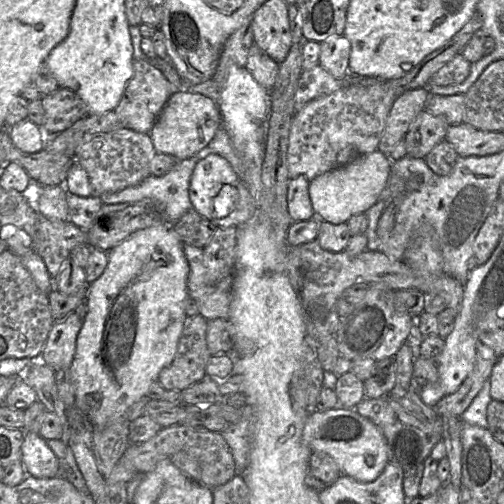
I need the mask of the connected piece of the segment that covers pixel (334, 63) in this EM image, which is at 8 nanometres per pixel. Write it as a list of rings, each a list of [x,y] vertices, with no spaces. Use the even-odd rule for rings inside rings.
[[[345,35],[331,36],[321,44],[319,64],[334,78],[343,79],[349,72],[351,44]]]

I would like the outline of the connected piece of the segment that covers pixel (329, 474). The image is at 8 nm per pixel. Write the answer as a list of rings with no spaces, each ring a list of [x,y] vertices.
[[[312,452],[305,483],[320,492],[334,484],[342,475],[331,456],[323,452]]]

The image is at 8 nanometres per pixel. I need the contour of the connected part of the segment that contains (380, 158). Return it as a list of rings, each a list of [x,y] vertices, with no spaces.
[[[380,150],[359,155],[344,166],[325,172],[310,181],[309,196],[314,215],[334,224],[347,222],[379,201],[388,185],[391,161]]]

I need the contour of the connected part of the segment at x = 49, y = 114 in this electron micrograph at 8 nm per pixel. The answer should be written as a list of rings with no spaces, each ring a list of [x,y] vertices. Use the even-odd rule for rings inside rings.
[[[59,88],[42,96],[44,108],[44,130],[51,136],[57,135],[89,115],[84,102],[73,91]]]

